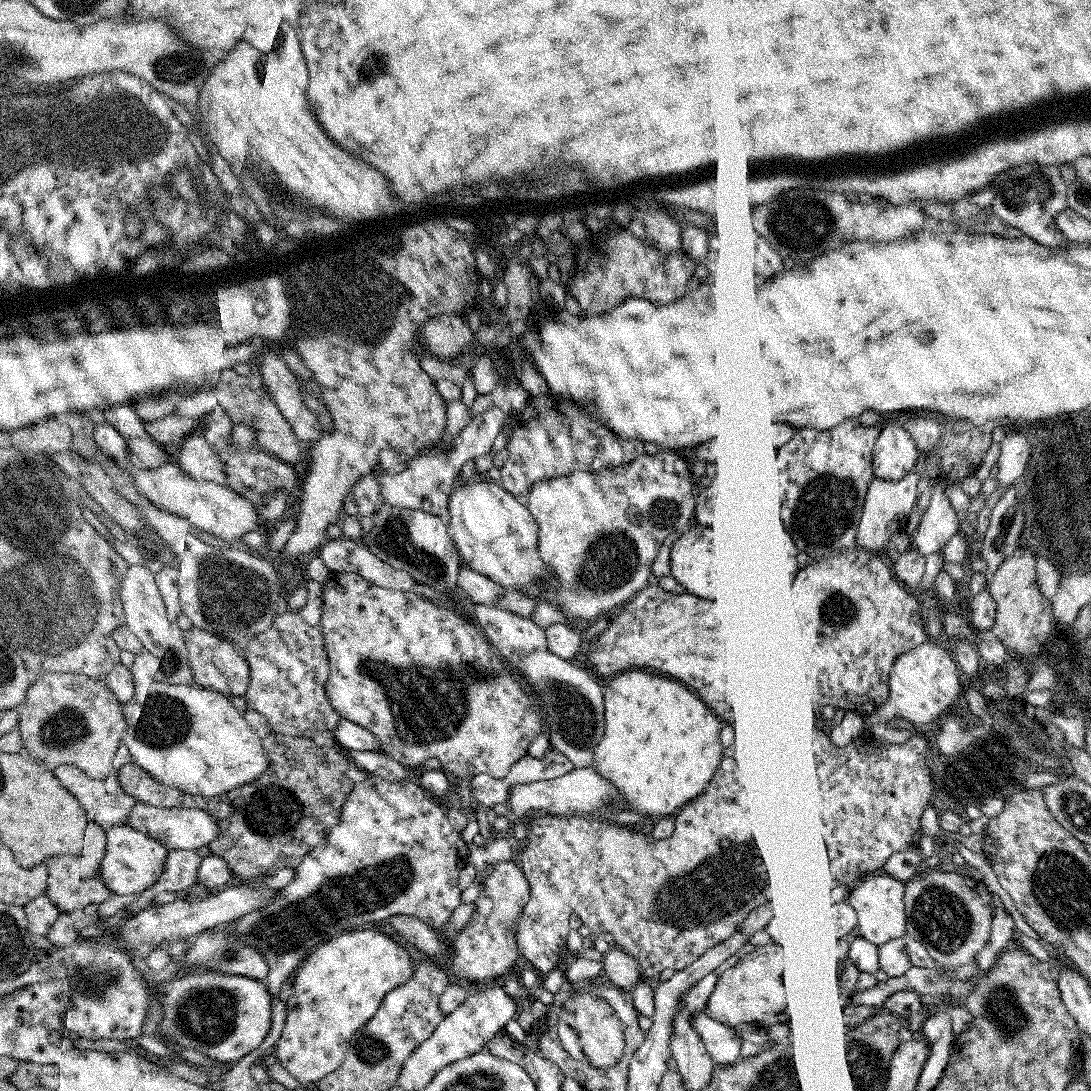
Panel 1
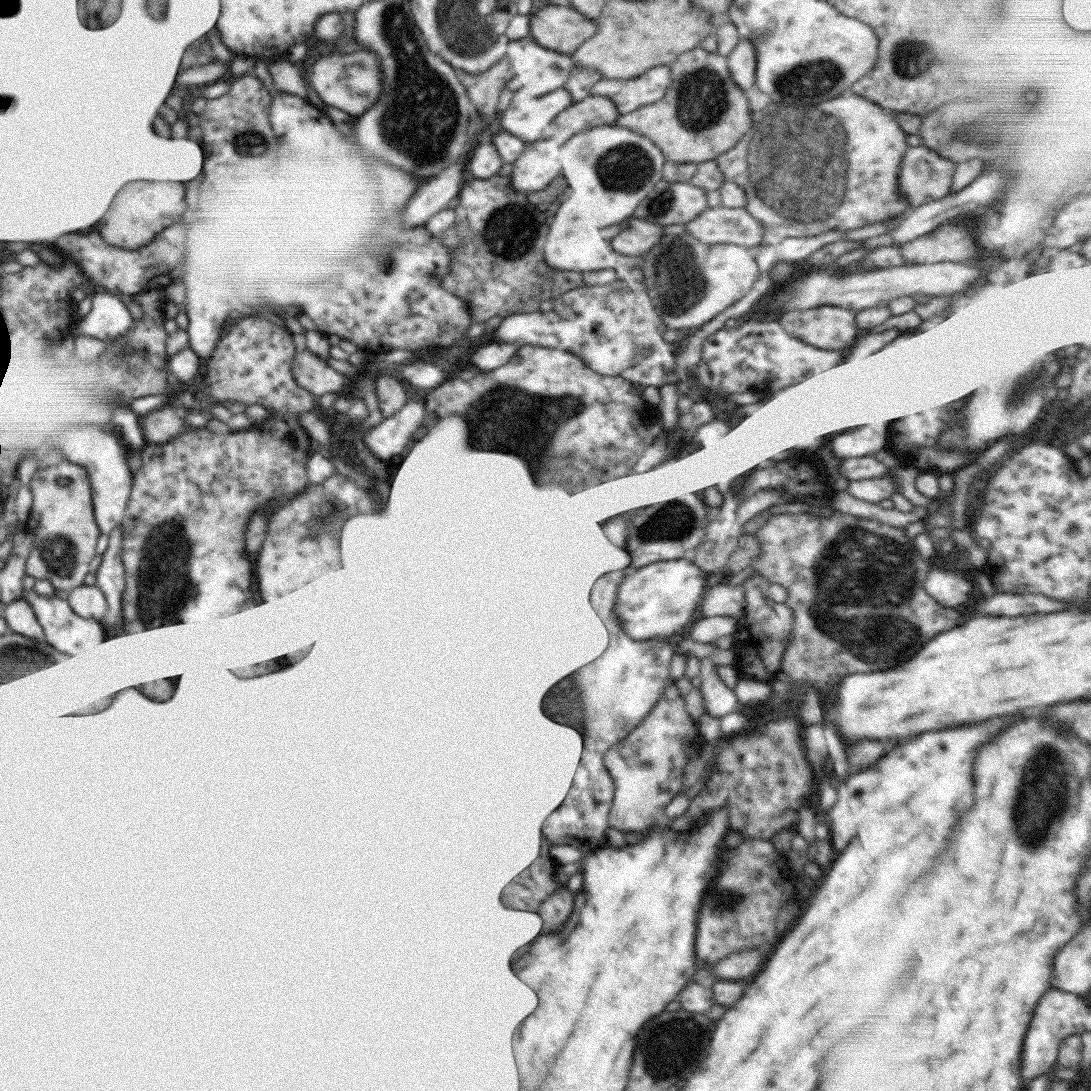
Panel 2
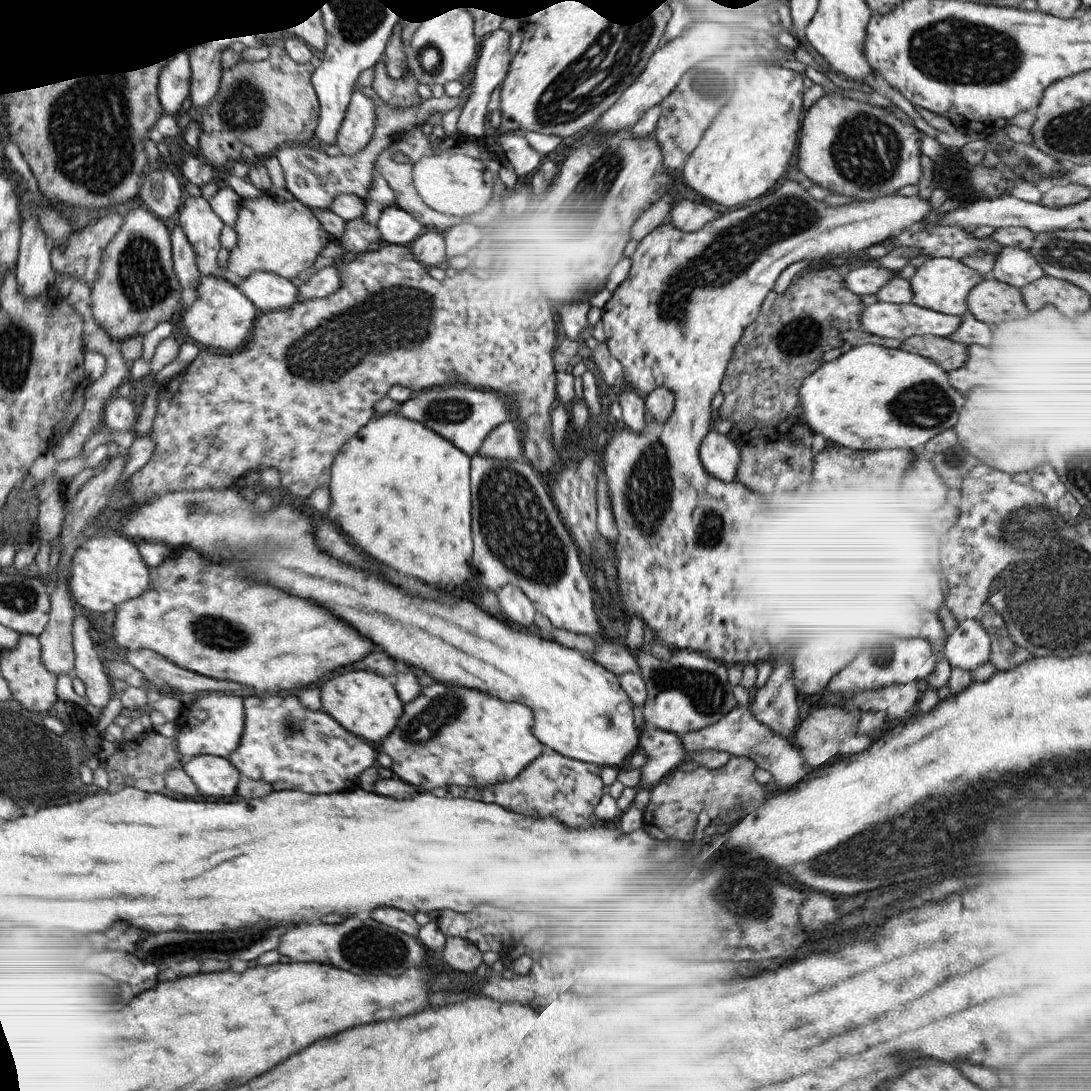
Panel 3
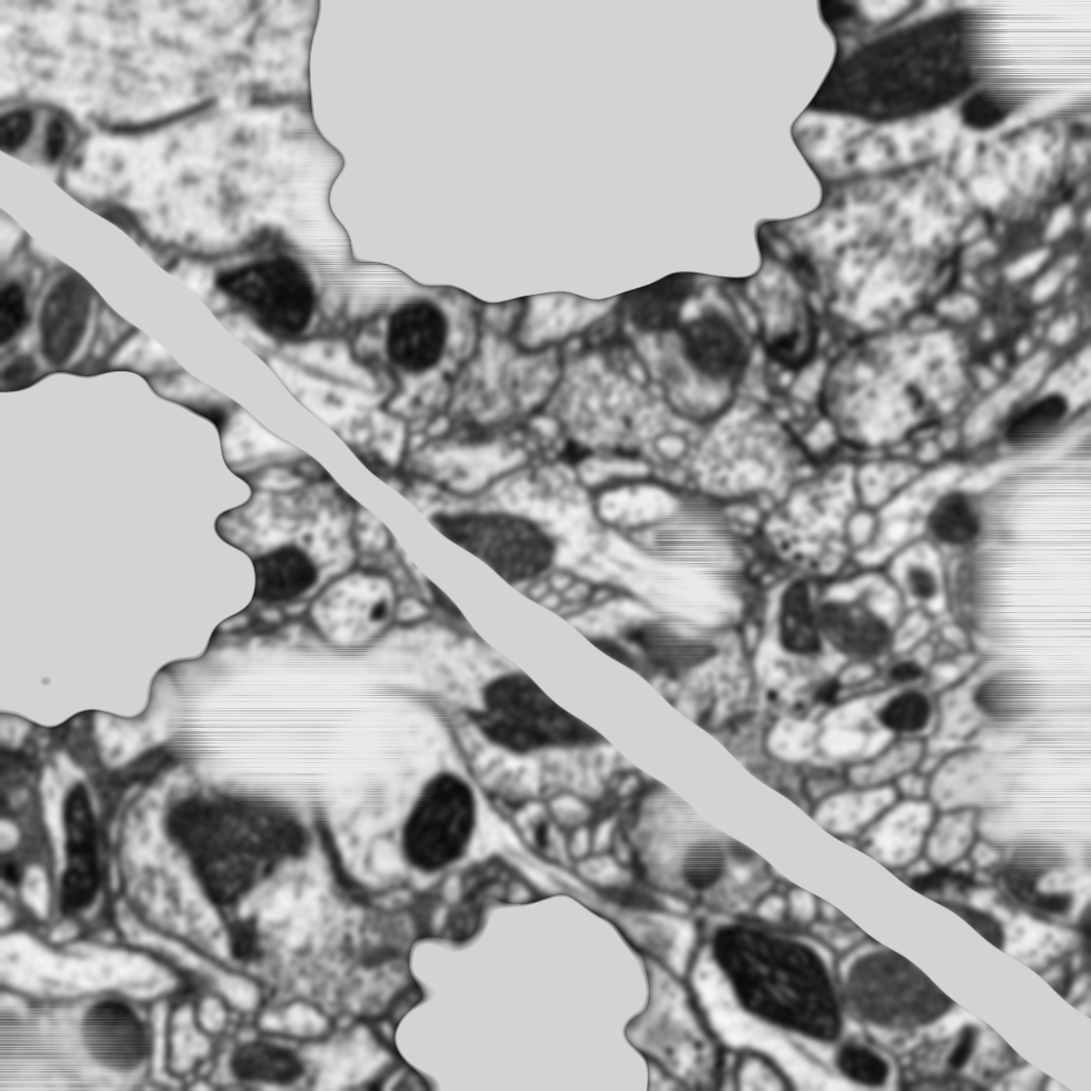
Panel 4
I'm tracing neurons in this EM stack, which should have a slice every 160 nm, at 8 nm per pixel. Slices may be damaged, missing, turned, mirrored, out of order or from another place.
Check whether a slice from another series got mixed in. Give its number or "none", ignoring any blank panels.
none

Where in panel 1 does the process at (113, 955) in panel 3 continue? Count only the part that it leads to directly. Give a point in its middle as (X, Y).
(1072, 227)

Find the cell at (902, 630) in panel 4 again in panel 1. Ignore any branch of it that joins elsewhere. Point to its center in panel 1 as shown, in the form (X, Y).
(146, 614)

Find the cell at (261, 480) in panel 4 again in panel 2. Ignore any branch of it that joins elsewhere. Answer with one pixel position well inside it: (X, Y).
(553, 912)

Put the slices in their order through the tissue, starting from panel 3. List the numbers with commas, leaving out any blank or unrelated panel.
3, 1, 2, 4

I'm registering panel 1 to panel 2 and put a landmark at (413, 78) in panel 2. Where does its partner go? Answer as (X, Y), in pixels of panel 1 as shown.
(196, 985)

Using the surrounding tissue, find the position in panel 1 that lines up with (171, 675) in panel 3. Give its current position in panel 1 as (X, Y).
(902, 570)

